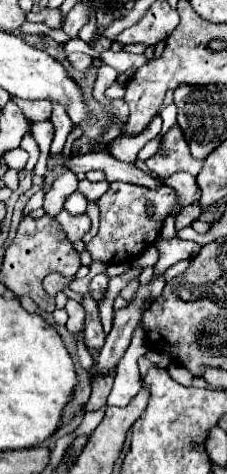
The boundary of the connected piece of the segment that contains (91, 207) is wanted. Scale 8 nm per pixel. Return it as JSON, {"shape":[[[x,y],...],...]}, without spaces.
{"shape":[[[91,201],[88,204],[86,214],[91,219],[92,225],[91,230],[89,230],[89,234],[85,234],[85,238],[83,238],[83,242],[87,244],[95,234],[97,234],[99,230],[100,218],[99,218],[99,208],[97,206],[97,201]]]}

